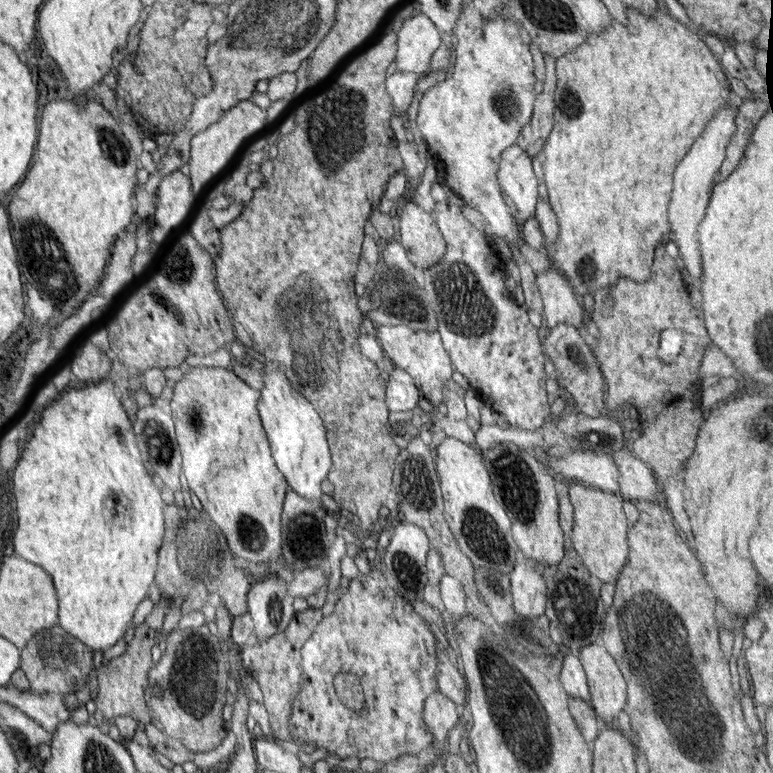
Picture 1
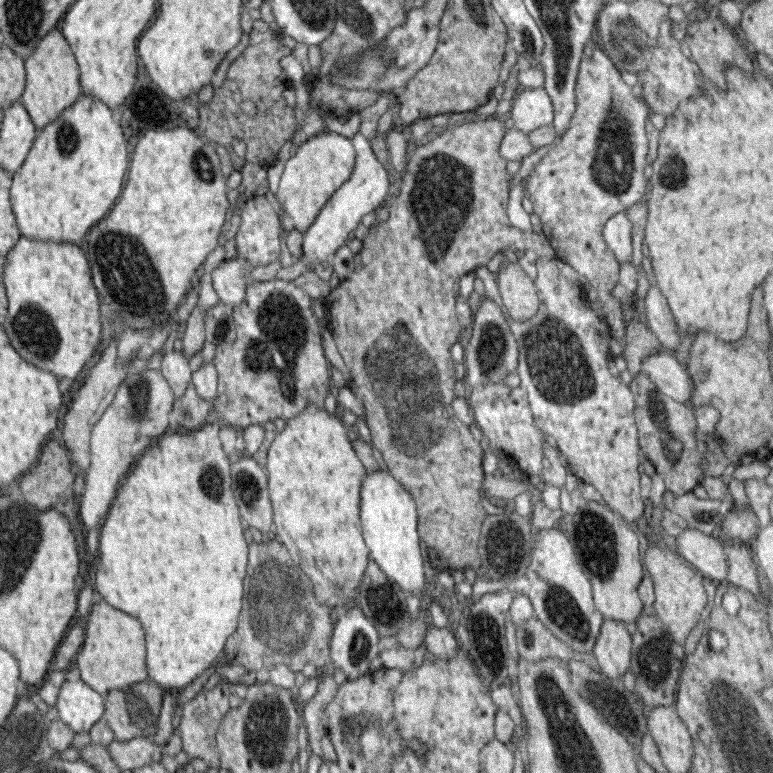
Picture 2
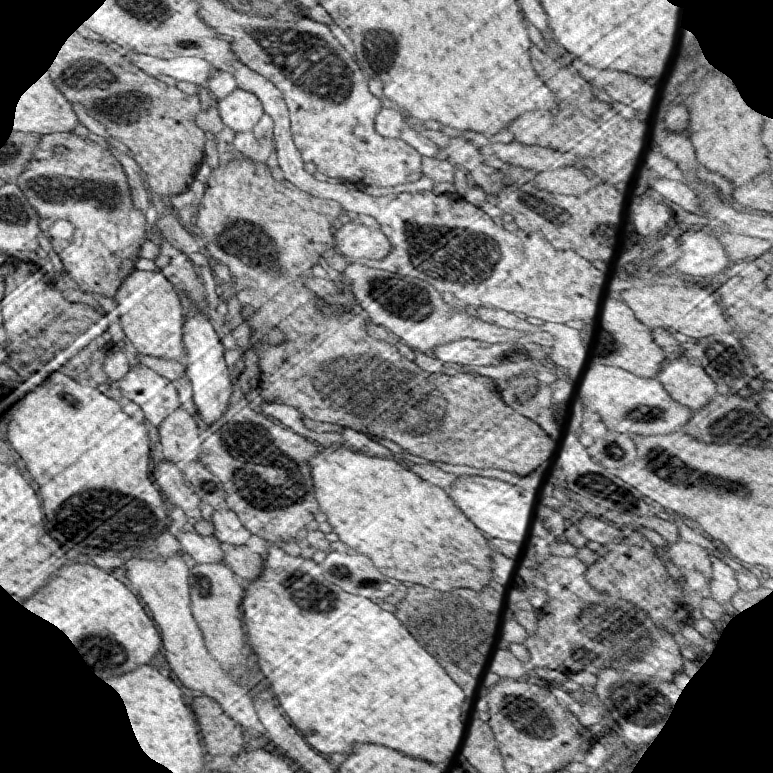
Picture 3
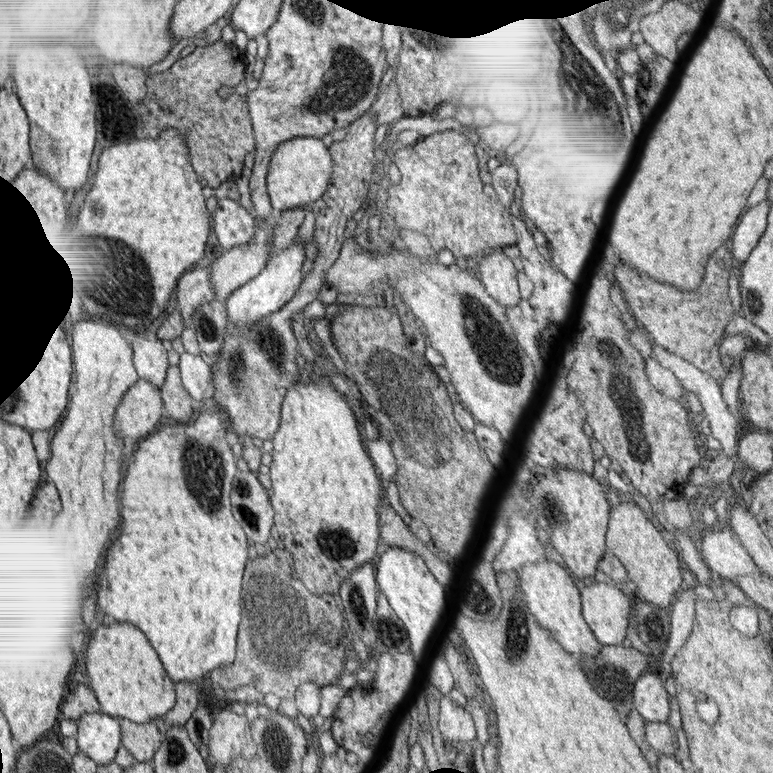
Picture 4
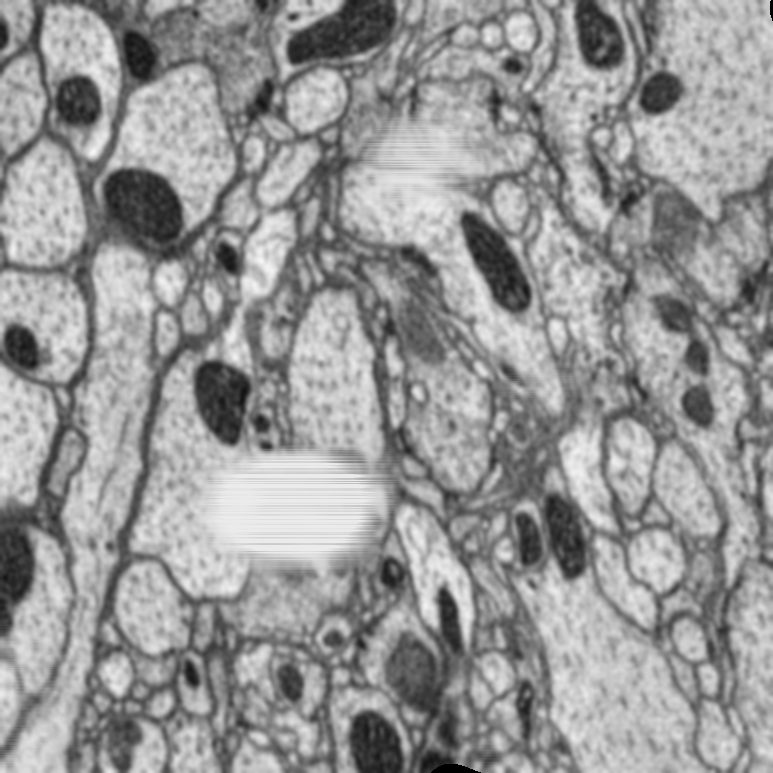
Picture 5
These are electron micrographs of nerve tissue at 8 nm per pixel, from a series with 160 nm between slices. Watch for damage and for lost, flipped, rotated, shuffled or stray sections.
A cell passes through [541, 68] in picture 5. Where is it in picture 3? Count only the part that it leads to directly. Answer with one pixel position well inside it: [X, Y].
[198, 70]

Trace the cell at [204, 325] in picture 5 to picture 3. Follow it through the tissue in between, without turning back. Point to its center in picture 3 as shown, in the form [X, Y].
[239, 558]

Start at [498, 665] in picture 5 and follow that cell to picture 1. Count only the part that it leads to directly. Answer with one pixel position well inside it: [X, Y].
[441, 714]

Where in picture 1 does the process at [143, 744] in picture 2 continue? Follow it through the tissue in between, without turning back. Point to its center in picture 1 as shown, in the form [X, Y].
[46, 711]

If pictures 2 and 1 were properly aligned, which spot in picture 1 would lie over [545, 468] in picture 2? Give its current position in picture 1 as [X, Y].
[461, 403]

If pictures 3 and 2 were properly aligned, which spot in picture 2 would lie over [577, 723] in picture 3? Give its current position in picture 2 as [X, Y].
[296, 772]

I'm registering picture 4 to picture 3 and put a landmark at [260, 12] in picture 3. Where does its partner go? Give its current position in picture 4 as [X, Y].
[586, 50]

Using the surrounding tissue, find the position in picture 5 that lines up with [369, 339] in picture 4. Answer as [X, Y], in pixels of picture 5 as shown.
[373, 269]

